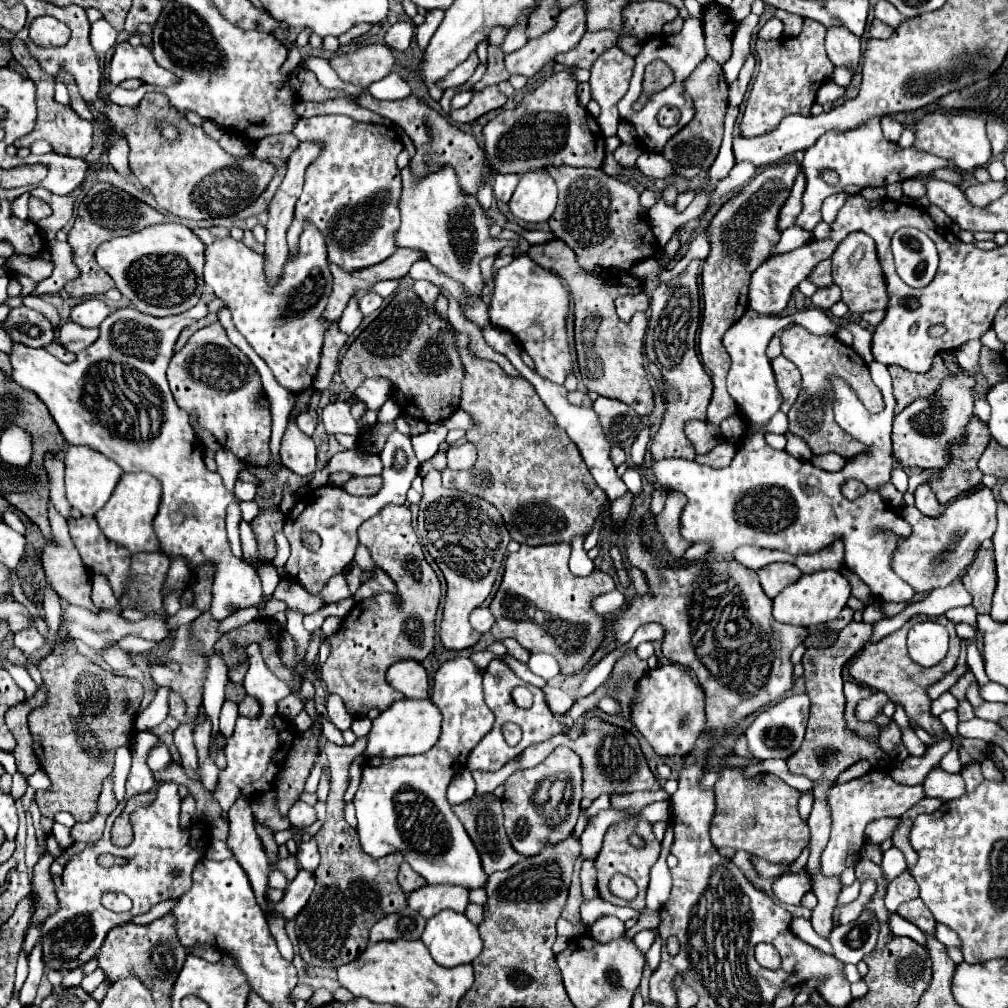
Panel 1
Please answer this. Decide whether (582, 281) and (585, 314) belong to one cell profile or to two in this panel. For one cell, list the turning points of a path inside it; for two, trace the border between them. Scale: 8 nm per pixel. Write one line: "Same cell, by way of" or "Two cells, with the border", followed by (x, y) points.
Same cell, by way of (586, 298)

